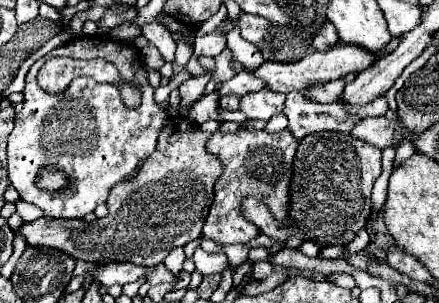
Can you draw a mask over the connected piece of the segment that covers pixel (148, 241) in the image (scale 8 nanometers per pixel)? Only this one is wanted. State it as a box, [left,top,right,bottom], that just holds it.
[17,118,223,266]

